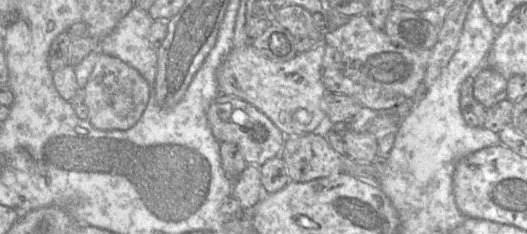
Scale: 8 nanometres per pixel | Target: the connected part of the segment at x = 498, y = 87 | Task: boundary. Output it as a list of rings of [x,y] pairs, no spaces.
[[[489,67],[474,74],[473,96],[486,109],[507,99],[507,79]]]

